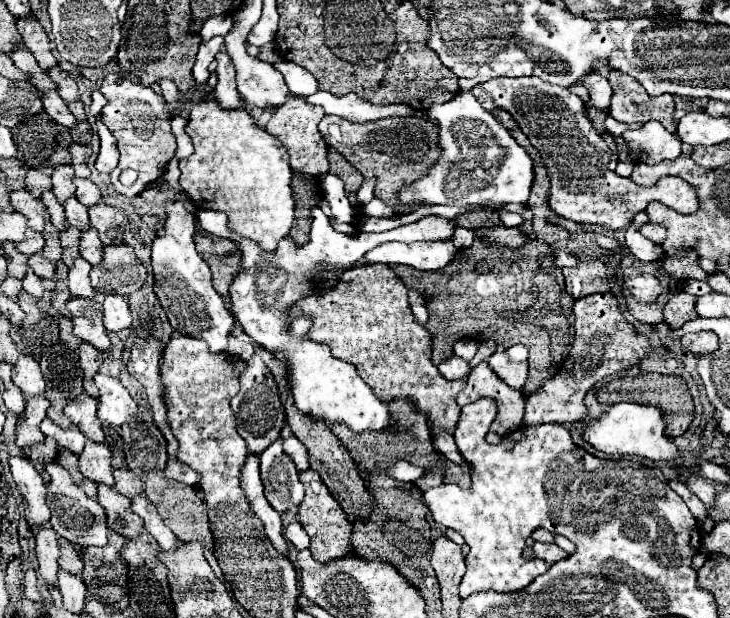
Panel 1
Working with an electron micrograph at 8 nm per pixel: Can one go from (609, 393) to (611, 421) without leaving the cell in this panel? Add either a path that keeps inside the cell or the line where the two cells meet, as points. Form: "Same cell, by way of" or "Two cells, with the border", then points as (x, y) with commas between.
Two cells, with the border (607, 407), (622, 402), (657, 406), (662, 409), (667, 435), (673, 438)

